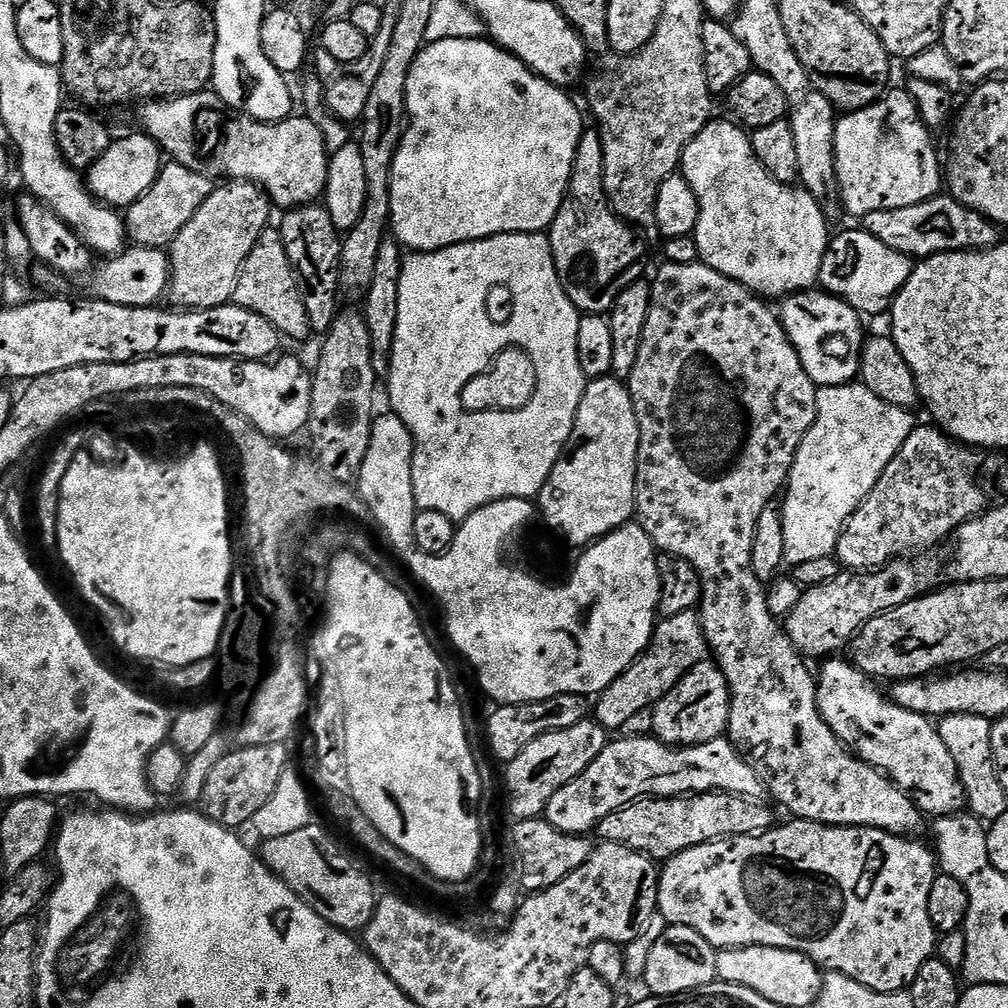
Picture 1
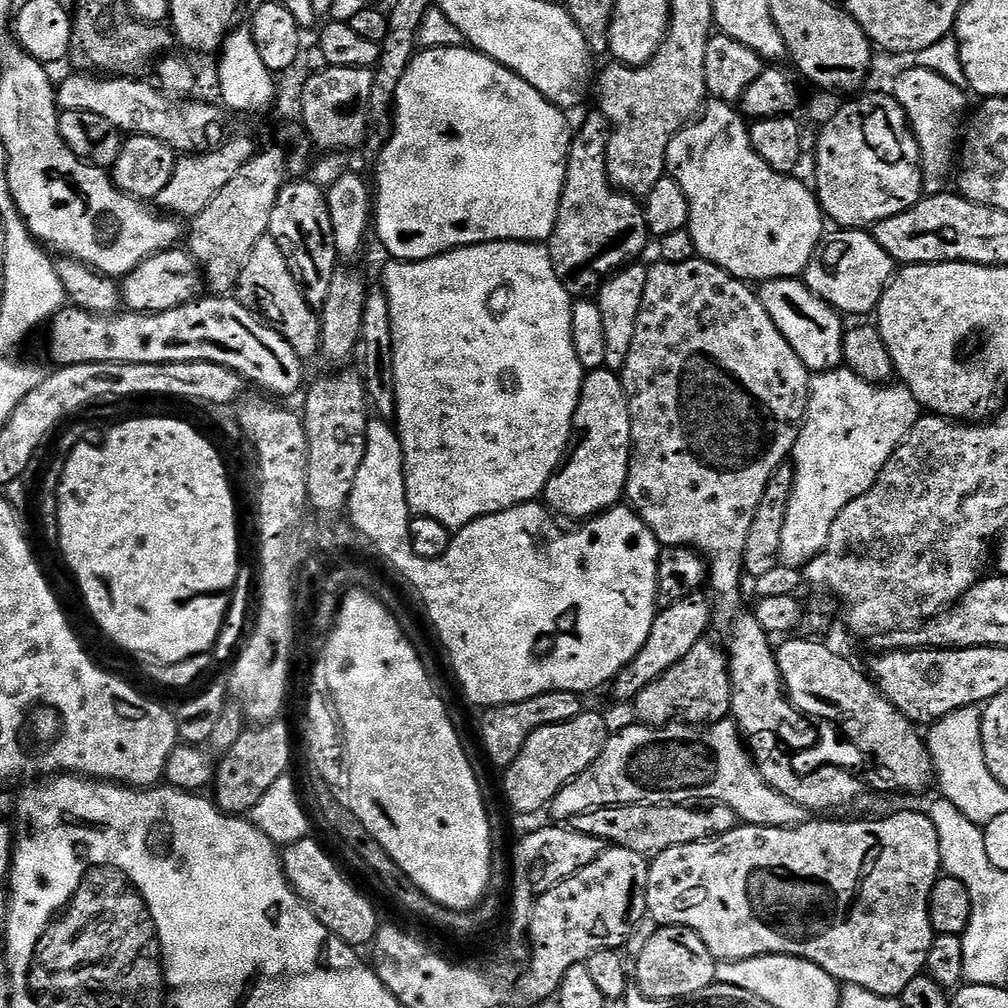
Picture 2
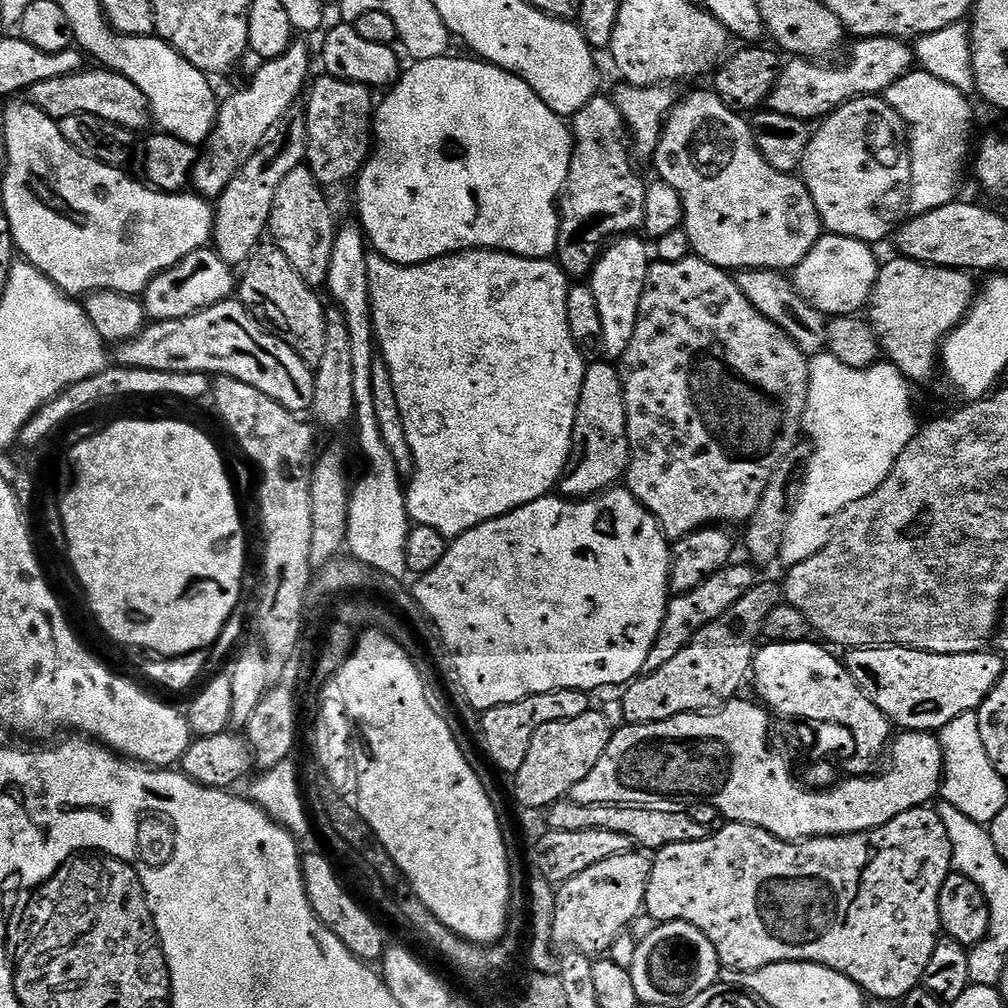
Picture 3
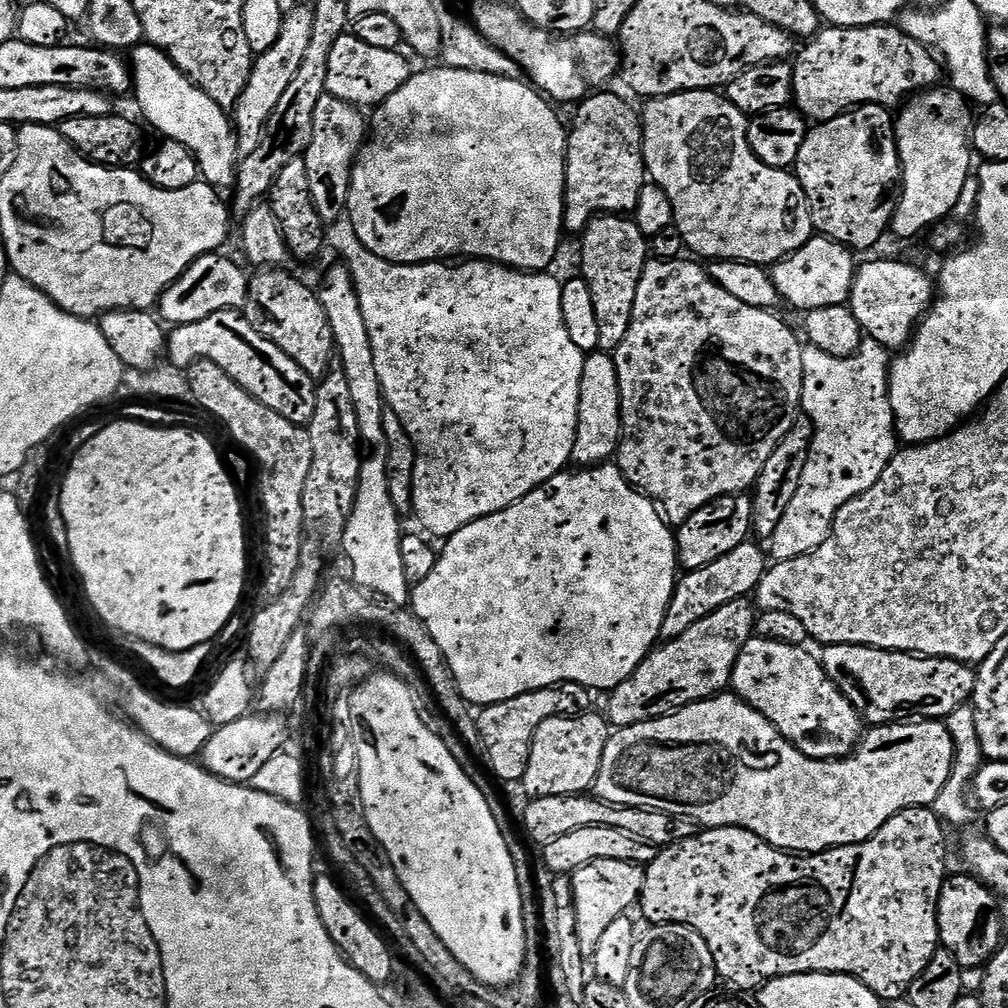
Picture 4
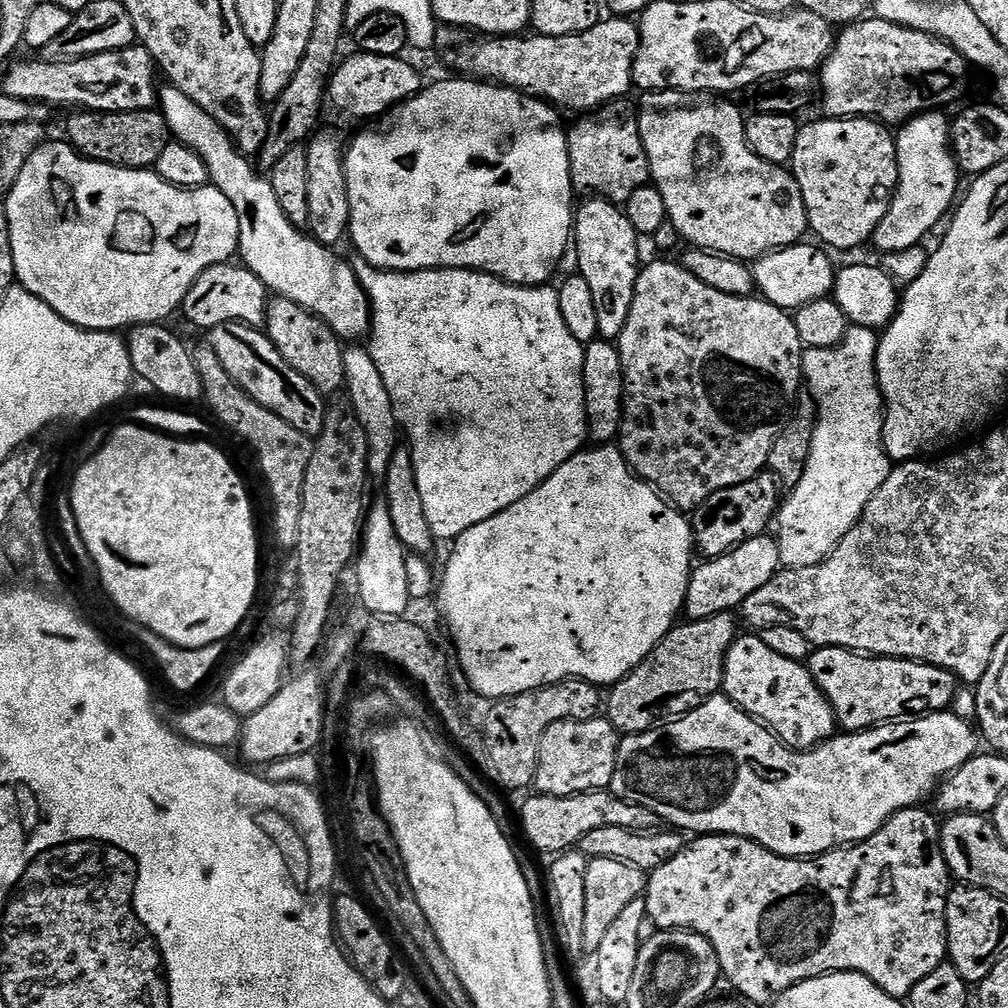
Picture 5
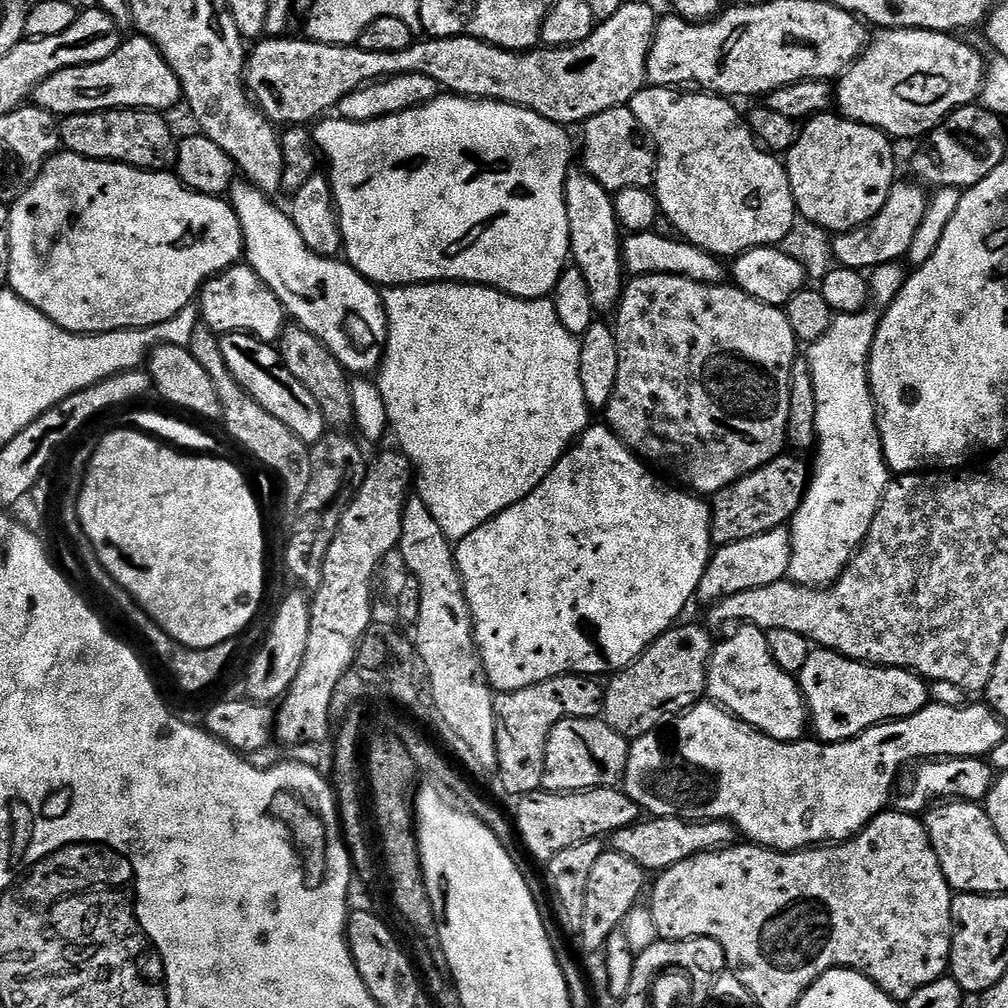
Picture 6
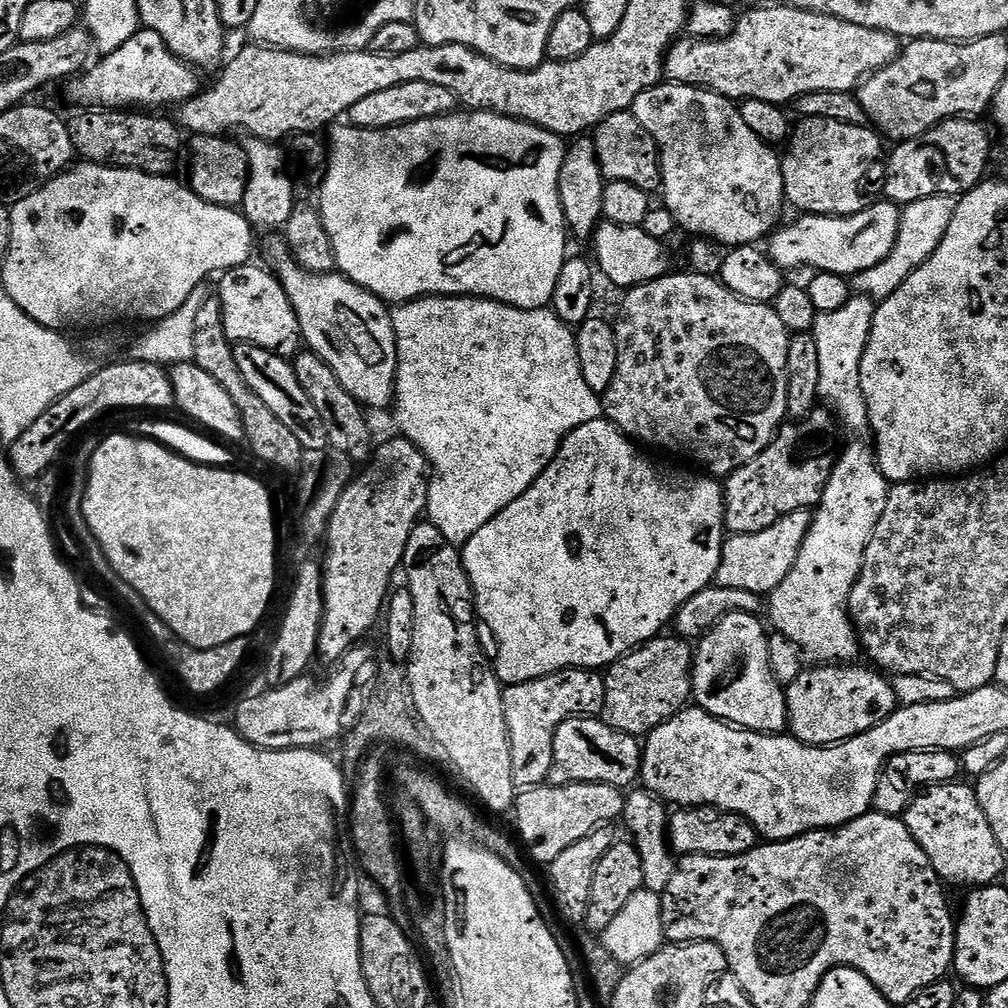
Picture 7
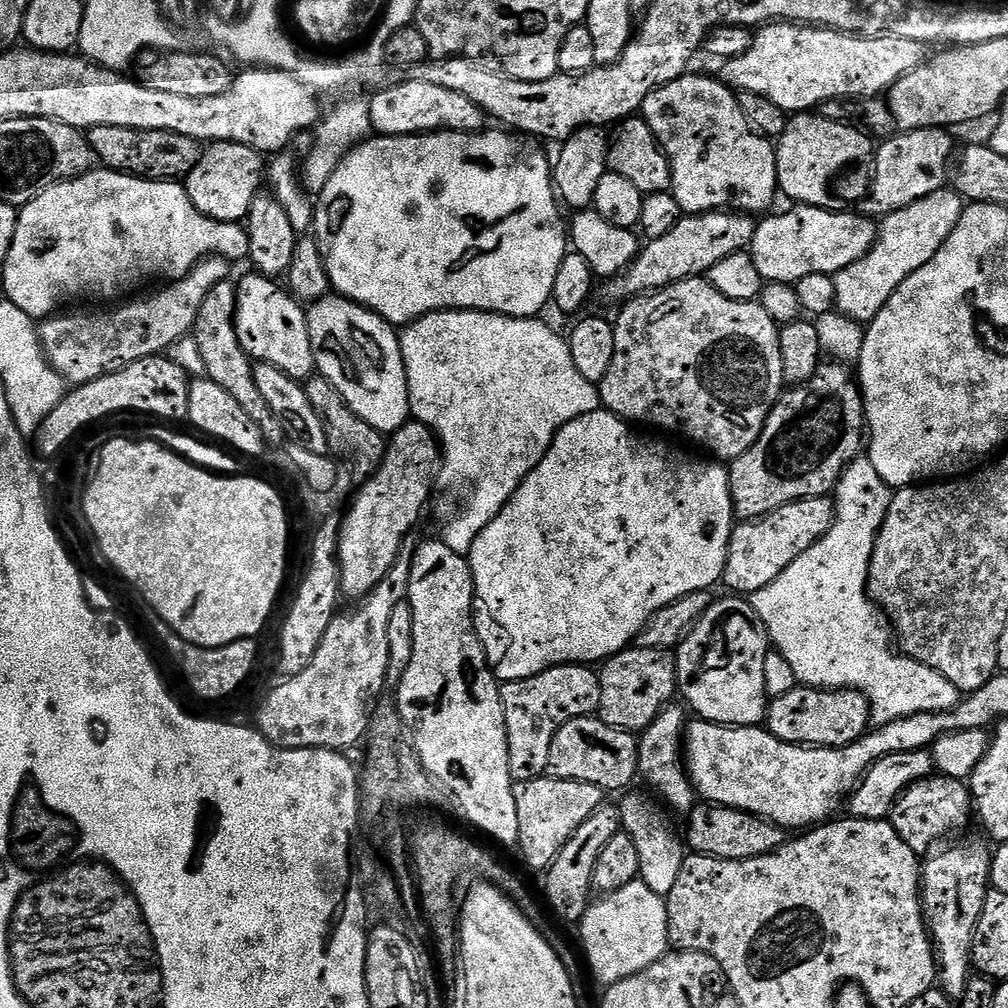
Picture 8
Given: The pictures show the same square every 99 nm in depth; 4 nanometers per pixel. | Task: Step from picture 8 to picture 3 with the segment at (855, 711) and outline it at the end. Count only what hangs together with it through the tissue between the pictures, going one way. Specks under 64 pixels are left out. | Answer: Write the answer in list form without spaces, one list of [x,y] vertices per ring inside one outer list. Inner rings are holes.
[[[854,648],[843,657],[842,663],[866,695],[888,716],[897,729],[909,732],[939,733],[954,718],[975,712],[980,703],[994,690],[998,678],[1006,670],[1005,657],[995,651],[981,650],[970,654],[934,654],[917,648]]]

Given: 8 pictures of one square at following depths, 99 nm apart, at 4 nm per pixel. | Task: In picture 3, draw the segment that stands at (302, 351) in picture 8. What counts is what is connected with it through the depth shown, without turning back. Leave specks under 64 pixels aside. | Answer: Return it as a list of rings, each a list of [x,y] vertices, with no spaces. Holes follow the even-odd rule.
[[[211,247],[194,250],[182,262],[160,272],[148,284],[142,293],[144,311],[149,321],[186,318],[195,312],[206,310],[215,304],[221,304],[237,291],[238,276],[233,265],[227,264]]]

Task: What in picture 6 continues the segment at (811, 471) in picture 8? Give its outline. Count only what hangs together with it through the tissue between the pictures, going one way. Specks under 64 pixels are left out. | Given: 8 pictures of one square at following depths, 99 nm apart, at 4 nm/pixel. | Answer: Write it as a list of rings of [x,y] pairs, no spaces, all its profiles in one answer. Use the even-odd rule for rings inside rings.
[[[781,454],[776,459],[754,470],[749,476],[735,480],[711,497],[712,543],[716,546],[733,544],[775,528],[785,527],[804,500],[810,479],[809,465],[799,464],[791,455]]]

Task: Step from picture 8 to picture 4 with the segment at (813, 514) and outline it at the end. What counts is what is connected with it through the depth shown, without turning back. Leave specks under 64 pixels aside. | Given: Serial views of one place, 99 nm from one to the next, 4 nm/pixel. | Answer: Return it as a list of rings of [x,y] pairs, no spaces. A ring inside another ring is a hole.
[[[746,542],[742,546],[738,546],[734,550],[730,550],[730,554],[726,554],[722,558],[718,558],[718,562],[710,562],[710,566],[702,566],[693,572],[685,571],[683,575],[677,579],[676,589],[670,598],[670,606],[666,610],[666,618],[664,625],[660,631],[661,637],[665,641],[673,640],[681,636],[686,630],[690,630],[690,626],[694,626],[694,622],[698,622],[702,618],[706,618],[706,614],[714,614],[714,610],[718,610],[722,606],[726,606],[735,600],[742,600],[751,597],[755,593],[756,587],[762,582],[766,571],[766,563],[764,564],[764,556],[766,560],[766,552],[759,548],[759,543]]]

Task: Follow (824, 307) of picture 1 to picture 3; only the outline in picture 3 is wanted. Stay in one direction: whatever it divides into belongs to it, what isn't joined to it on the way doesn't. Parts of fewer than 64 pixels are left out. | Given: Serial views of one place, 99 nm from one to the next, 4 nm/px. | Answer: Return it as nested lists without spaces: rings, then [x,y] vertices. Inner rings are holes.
[[[746,268],[735,273],[736,284],[750,298],[750,306],[758,310],[770,322],[774,322],[799,348],[811,358],[825,351],[828,343],[828,320],[814,306],[810,306],[798,294],[791,279],[775,268]]]

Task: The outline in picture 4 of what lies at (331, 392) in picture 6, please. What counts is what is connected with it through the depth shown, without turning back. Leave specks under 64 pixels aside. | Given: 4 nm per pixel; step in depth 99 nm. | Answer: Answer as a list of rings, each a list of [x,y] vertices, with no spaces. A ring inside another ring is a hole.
[[[264,266],[257,276],[253,275],[248,282],[248,301],[244,303],[242,314],[282,354],[290,354],[306,374],[319,382],[323,380],[328,369],[333,367],[336,356],[336,339],[330,330],[330,322],[326,318],[326,310],[322,306],[319,295],[311,292],[296,276],[291,276],[280,266]]]

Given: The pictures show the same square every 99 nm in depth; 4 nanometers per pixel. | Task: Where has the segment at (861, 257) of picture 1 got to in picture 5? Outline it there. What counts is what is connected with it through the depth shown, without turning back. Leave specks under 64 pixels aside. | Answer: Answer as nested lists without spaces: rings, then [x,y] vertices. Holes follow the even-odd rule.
[[[808,243],[791,244],[789,248],[768,252],[751,265],[752,283],[763,299],[779,308],[795,310],[806,306],[806,302],[823,300],[833,291],[837,269],[832,268],[829,253],[815,243]]]

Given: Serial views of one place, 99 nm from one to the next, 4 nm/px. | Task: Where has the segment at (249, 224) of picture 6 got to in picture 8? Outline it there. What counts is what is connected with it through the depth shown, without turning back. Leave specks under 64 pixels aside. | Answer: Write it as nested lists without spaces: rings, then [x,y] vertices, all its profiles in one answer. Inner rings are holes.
[[[329,294],[323,300],[316,301],[307,309],[307,313],[308,333],[316,359],[316,372],[325,376],[330,386],[334,386],[334,390],[338,390],[338,394],[346,398],[346,406],[350,406],[350,410],[354,410],[354,414],[358,414],[362,422],[385,434],[397,432],[403,424],[407,424],[412,407],[408,401],[408,379],[397,329],[377,312],[339,294]]]

